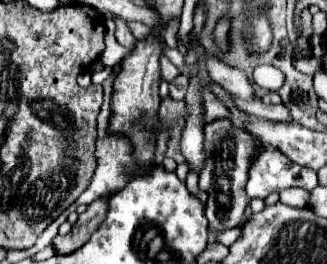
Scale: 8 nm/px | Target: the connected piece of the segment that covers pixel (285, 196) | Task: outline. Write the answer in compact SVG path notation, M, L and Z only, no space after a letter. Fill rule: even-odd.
M286 189L280 193L280 201L288 207L306 207L310 201L310 193L302 189Z

